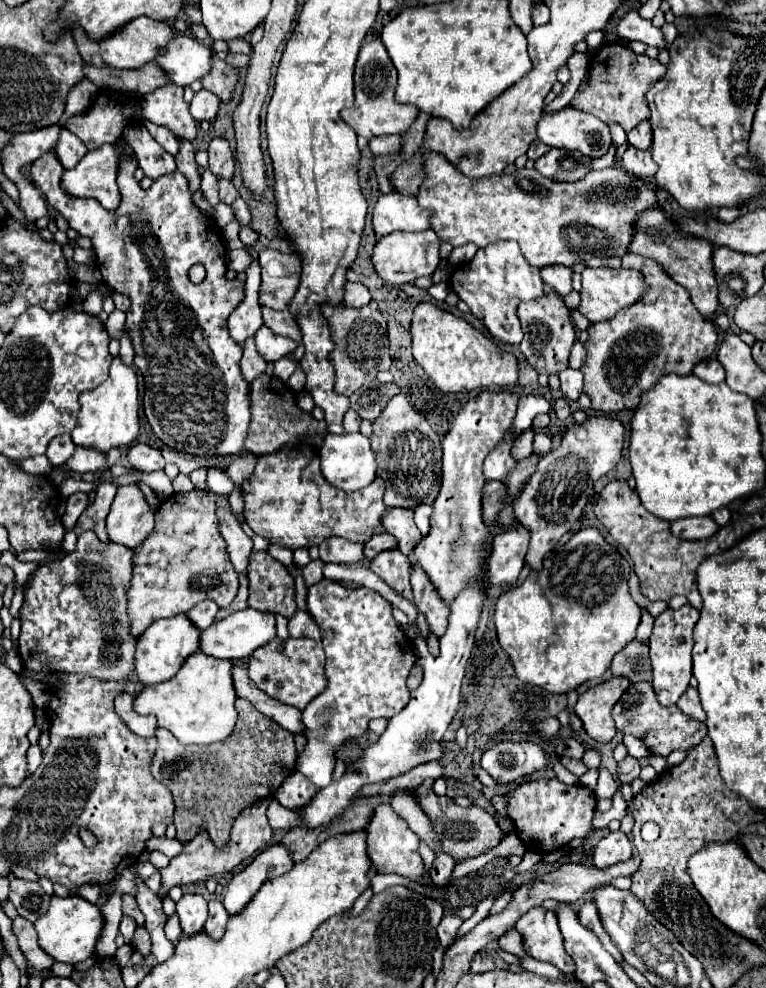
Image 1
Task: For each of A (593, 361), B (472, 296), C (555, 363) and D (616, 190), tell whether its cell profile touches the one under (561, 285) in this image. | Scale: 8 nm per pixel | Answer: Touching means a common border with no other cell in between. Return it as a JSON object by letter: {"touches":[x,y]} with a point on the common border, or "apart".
{"A":"apart","B":{"touches":[541,278]},"C":{"touches":[554,291]},"D":{"touches":[556,264]}}

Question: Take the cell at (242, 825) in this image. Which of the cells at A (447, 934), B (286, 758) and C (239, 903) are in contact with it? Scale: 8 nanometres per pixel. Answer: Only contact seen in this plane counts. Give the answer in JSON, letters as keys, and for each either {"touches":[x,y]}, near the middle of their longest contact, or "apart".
{"A":"apart","B":{"touches":[249,806]},"C":{"touches":[261,849]}}

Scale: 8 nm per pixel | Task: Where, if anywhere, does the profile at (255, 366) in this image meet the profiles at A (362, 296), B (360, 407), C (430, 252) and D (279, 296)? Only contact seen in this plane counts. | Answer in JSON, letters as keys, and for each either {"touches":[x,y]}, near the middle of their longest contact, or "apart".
{"A":"apart","B":"apart","C":"apart","D":"apart"}

